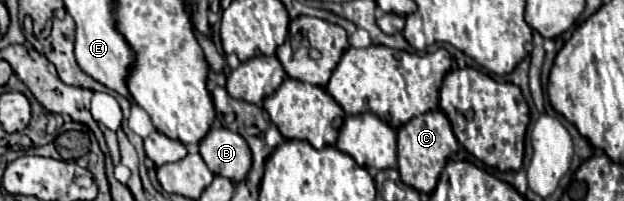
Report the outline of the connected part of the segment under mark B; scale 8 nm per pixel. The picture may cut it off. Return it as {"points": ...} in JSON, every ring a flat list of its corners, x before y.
{"points":[[212,127,198,143,198,153,212,173,224,175,236,183,246,177,252,165,248,143,226,127]]}

